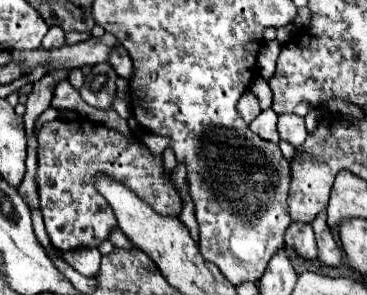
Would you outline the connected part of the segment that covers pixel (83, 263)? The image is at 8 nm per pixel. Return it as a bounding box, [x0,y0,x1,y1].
[63,248,101,276]

